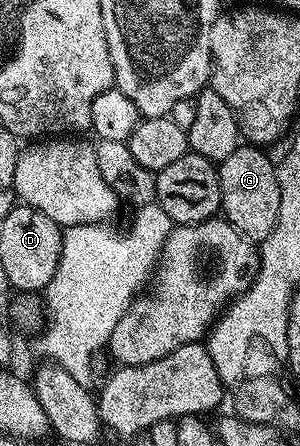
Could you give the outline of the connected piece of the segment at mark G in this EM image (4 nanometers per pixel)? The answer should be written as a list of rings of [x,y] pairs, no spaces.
[[[246,142],[232,150],[232,154],[228,154],[228,158],[217,165],[224,218],[229,224],[236,226],[240,234],[255,242],[265,240],[266,235],[276,226],[282,197],[275,161],[270,161],[262,152],[265,151],[261,147]]]

